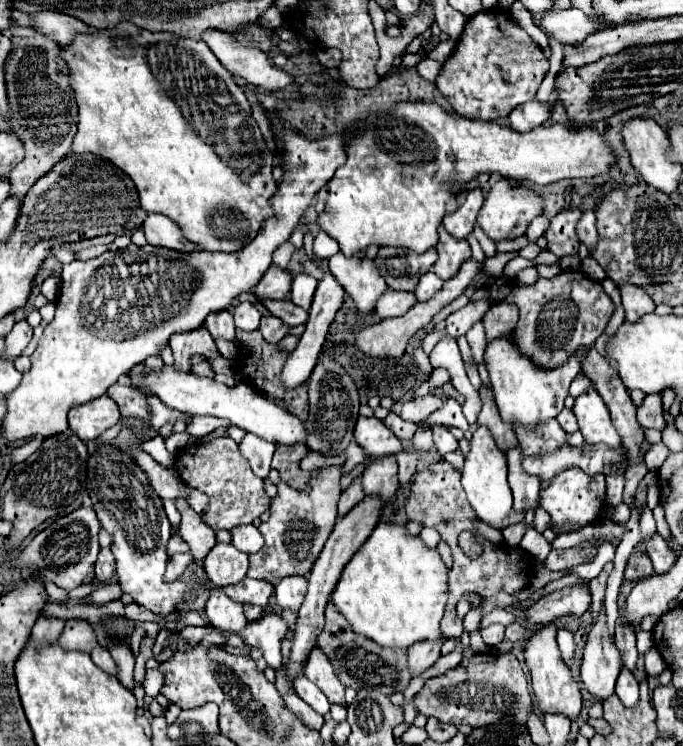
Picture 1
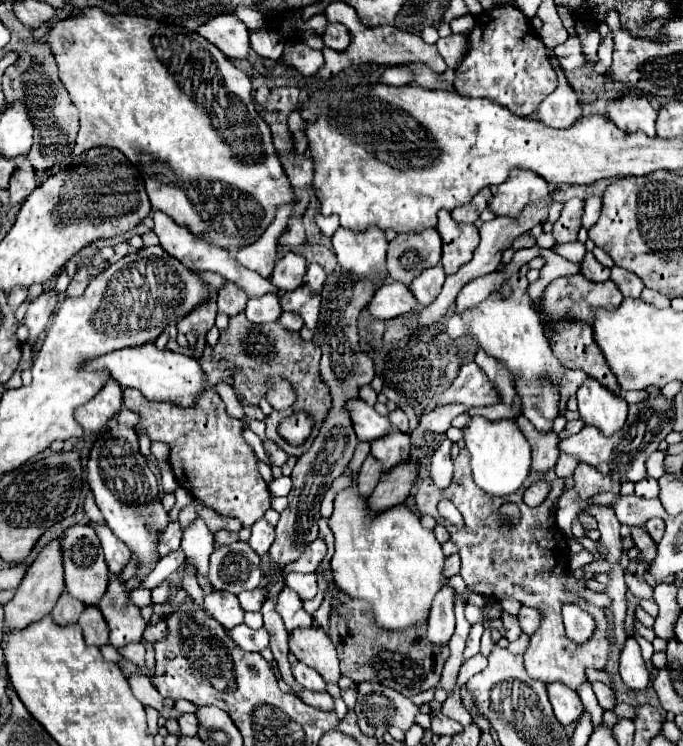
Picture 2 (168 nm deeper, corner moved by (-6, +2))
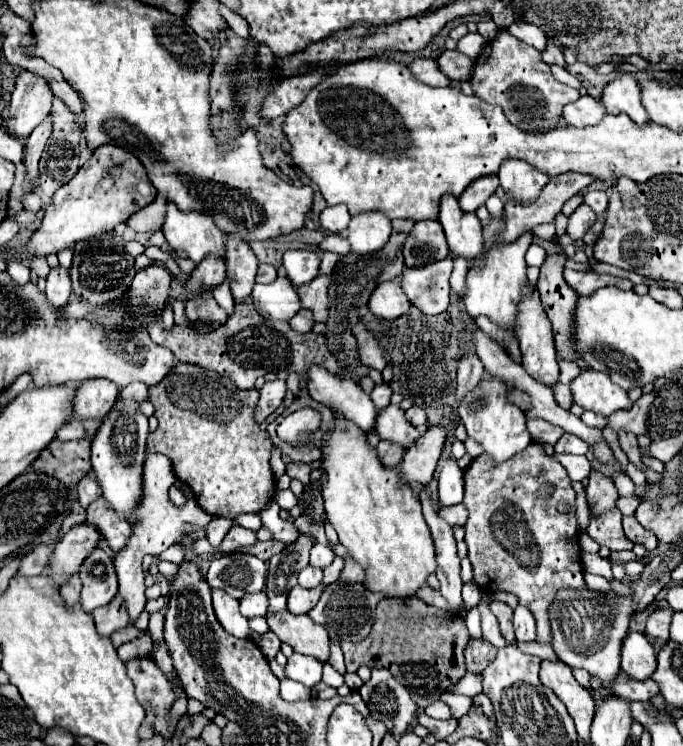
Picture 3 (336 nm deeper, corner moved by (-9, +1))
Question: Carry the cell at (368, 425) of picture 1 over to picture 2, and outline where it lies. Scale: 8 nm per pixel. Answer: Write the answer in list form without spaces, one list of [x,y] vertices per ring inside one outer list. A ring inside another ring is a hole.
[[[362,399],[352,401],[352,425],[360,441],[376,441],[390,433],[392,423],[388,417],[382,417],[374,411],[374,407],[366,405]],[[364,413],[364,415],[362,415]]]

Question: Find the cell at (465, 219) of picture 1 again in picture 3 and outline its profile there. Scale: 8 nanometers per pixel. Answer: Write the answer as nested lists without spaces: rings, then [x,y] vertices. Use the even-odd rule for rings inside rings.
[[[489,174],[487,178],[477,178],[475,182],[471,182],[471,186],[467,186],[467,190],[463,190],[463,194],[459,196],[459,206],[463,212],[475,212],[481,204],[485,204],[485,200],[497,190],[499,186],[499,178],[495,174]]]

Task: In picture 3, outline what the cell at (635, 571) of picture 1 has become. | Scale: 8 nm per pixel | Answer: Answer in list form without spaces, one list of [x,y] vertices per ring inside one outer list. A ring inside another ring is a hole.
[[[623,516],[623,530],[625,530],[625,536],[635,542],[635,544],[641,544],[645,546],[647,552],[653,552],[657,548],[657,538],[655,534],[651,534],[649,530],[645,530],[635,516]]]

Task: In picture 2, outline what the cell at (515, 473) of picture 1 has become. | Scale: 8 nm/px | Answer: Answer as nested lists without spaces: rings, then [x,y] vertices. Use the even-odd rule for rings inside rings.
[[[520,415],[516,419],[520,431],[524,433],[526,441],[532,447],[532,467],[530,471],[534,473],[546,473],[550,469],[554,469],[556,461],[558,461],[558,453],[556,453],[556,445],[558,445],[558,435],[552,433],[536,433],[536,429],[532,429],[532,423]]]

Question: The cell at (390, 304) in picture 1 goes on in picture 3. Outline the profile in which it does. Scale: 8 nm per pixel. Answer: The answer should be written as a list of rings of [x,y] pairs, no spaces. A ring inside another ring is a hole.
[[[383,282],[369,298],[369,310],[385,320],[395,320],[409,310],[407,296],[397,282]]]

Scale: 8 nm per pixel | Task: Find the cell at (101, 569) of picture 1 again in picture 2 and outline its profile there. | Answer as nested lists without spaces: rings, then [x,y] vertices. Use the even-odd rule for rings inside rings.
[[[92,523],[100,541],[102,541],[102,549],[104,549],[104,557],[106,557],[106,565],[110,569],[112,575],[122,573],[122,569],[128,565],[128,561],[132,559],[132,553],[126,549],[124,543],[120,543],[114,533],[106,527],[106,525],[96,525]]]

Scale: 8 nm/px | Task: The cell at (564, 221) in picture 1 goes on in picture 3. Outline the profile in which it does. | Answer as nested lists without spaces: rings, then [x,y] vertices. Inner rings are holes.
[[[581,204],[571,216],[569,216],[569,226],[567,226],[567,234],[573,240],[581,240],[585,236],[585,232],[593,226],[593,222],[597,220],[597,214],[587,206]]]

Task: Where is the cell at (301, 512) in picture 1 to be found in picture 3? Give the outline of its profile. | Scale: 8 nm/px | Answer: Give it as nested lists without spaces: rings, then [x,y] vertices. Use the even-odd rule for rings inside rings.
[[[313,544],[313,566],[317,568],[325,568],[333,562],[335,554],[329,546],[323,546],[323,544]]]

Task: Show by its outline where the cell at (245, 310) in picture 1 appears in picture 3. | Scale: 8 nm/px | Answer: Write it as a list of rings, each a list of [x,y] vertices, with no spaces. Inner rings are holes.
[[[283,274],[269,284],[257,284],[251,296],[255,302],[255,310],[259,310],[263,318],[291,320],[301,310],[297,288],[287,282],[287,276]]]

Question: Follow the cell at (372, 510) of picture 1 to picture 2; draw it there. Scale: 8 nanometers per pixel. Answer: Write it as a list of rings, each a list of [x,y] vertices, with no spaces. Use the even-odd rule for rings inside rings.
[[[404,463],[392,471],[384,473],[380,483],[376,485],[374,493],[366,501],[368,511],[370,513],[382,513],[394,505],[404,503],[406,497],[410,495],[412,483],[416,481],[416,471],[418,471],[416,463]]]

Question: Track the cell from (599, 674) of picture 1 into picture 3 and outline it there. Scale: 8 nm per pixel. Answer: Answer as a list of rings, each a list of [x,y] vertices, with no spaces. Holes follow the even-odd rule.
[[[591,470],[589,486],[585,492],[587,492],[587,500],[591,502],[593,514],[603,514],[603,512],[611,510],[619,496],[613,480],[599,470]]]

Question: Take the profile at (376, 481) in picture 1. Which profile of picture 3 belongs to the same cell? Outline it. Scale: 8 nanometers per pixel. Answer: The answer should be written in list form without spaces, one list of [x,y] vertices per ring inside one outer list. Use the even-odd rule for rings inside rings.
[[[389,404],[377,410],[375,428],[381,440],[391,440],[405,448],[409,448],[419,438],[417,428],[405,418],[405,410],[399,404]]]

